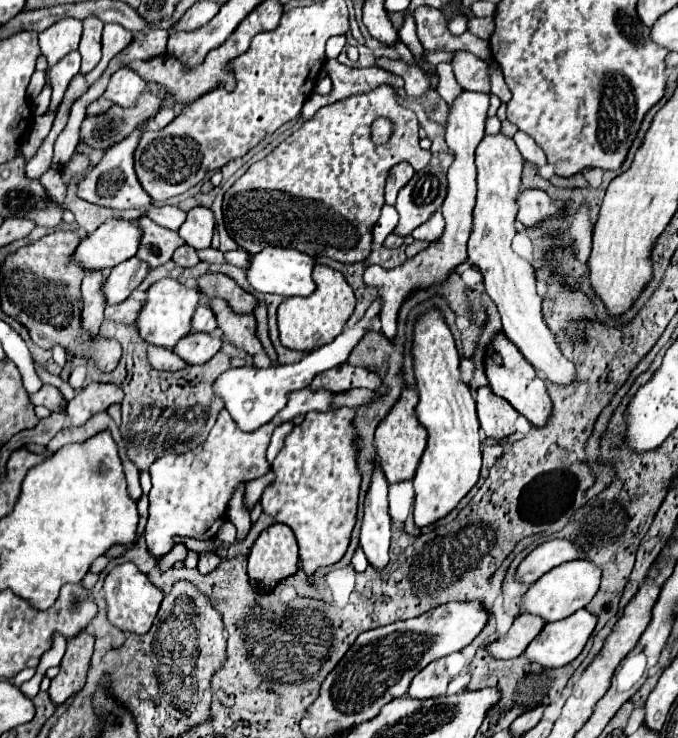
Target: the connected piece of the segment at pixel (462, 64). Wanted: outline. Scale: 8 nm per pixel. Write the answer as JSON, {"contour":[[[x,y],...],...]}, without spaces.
{"contour":[[[454,52],[452,66],[454,66],[456,82],[464,90],[490,94],[490,70],[484,60],[480,60],[470,52]]]}

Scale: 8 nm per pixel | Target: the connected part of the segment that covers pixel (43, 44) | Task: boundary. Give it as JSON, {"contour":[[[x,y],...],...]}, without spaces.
{"contour":[[[64,18],[54,26],[40,32],[40,48],[48,60],[48,66],[56,64],[60,58],[78,48],[82,38],[82,22],[74,18]]]}

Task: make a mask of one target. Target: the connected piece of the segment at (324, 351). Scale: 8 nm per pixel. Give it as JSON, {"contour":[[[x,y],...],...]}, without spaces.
{"contour":[[[376,298],[366,314],[362,316],[362,320],[358,324],[354,324],[352,328],[344,328],[344,332],[330,344],[326,346],[320,346],[312,352],[308,352],[300,362],[296,364],[286,364],[286,366],[270,366],[270,368],[250,368],[250,366],[244,366],[244,368],[232,368],[228,370],[226,374],[222,374],[216,382],[214,382],[214,388],[216,388],[216,394],[224,400],[226,404],[226,410],[230,412],[232,420],[236,422],[236,426],[242,430],[242,432],[252,432],[252,430],[258,430],[262,424],[270,422],[288,402],[288,394],[290,392],[296,392],[296,390],[302,390],[306,386],[310,386],[310,382],[314,380],[316,374],[324,372],[324,370],[330,370],[330,368],[336,368],[340,364],[346,362],[346,358],[350,356],[352,348],[362,340],[364,334],[370,332],[370,324],[372,320],[380,314],[380,298]]]}

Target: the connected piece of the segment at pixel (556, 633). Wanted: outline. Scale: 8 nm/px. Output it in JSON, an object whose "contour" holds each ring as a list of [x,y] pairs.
{"contour":[[[578,610],[578,614],[570,618],[546,624],[524,654],[530,662],[538,662],[544,668],[566,666],[582,652],[594,628],[594,614],[588,610]]]}

